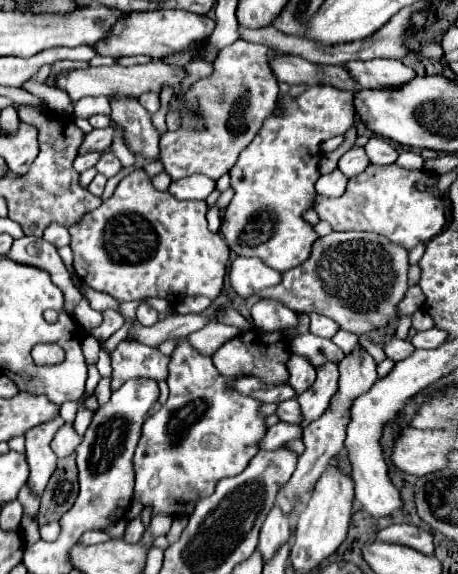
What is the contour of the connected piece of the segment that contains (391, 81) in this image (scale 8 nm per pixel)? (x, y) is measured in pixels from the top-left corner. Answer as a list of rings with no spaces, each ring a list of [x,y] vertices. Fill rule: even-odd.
[[[395,58],[351,60],[343,64],[359,88],[397,88],[407,84],[415,72]]]

